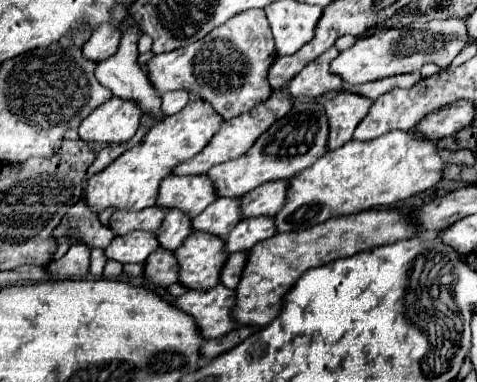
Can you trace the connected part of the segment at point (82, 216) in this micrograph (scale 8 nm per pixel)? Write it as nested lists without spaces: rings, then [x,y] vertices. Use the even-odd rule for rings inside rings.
[[[85,197],[69,209],[69,213],[61,219],[59,227],[53,230],[53,237],[57,243],[57,251],[53,253],[53,259],[63,257],[65,251],[69,249],[71,241],[67,239],[67,231],[73,231],[75,235],[81,237],[83,243],[93,247],[106,248],[115,237],[113,229],[109,229],[109,225],[103,225],[99,221],[99,215],[95,215],[89,209]]]

